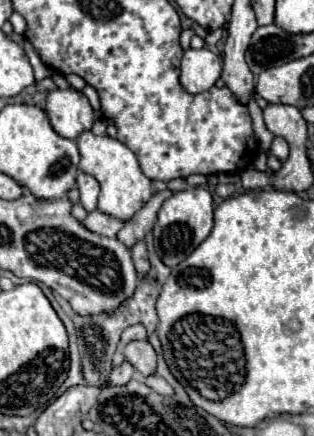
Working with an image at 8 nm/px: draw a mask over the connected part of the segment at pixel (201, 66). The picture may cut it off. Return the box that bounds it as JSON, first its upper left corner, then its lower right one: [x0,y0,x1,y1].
[179,48,221,94]

